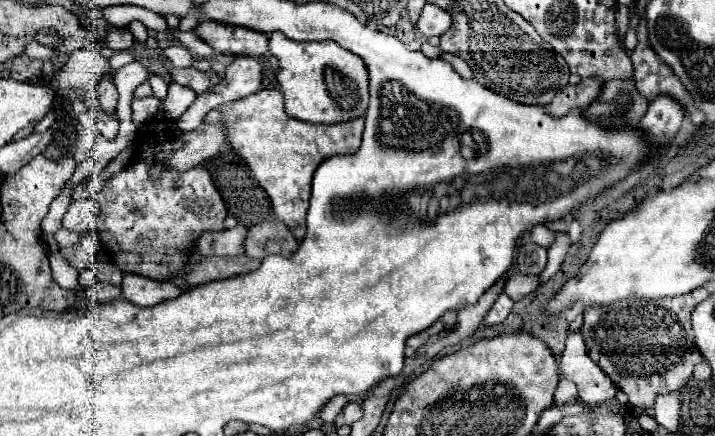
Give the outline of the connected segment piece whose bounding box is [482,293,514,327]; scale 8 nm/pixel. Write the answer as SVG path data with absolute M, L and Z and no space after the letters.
M500 293L500 297L494 301L492 309L490 309L488 315L484 317L484 323L482 323L482 325L490 327L490 325L496 325L496 323L502 323L502 321L508 317L512 305L514 305L514 301L512 301L506 293Z

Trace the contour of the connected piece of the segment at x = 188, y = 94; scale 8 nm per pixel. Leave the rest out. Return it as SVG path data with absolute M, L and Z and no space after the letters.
M172 83L168 89L168 97L164 99L164 115L168 121L176 121L196 99L196 93L188 87Z

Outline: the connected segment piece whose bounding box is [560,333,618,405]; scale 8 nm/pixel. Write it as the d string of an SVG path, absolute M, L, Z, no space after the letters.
M570 333L560 359L560 369L566 379L574 381L578 395L586 405L602 405L616 397L618 387L608 381L608 375L588 357L580 333Z

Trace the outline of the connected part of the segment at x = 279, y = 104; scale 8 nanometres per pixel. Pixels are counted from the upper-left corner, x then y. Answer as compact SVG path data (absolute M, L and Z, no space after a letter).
M260 89L258 93L220 105L212 109L204 121L222 121L228 125L228 141L232 149L236 149L250 165L254 179L272 201L274 215L286 223L298 241L306 235L310 181L316 167L330 155L356 153L364 131L364 117L340 125L312 125L308 121L296 121L284 113L284 99L278 89Z

